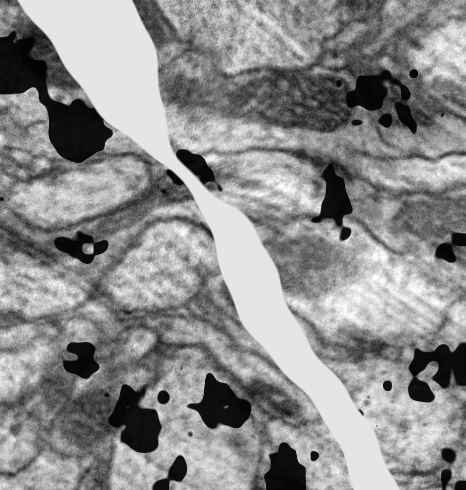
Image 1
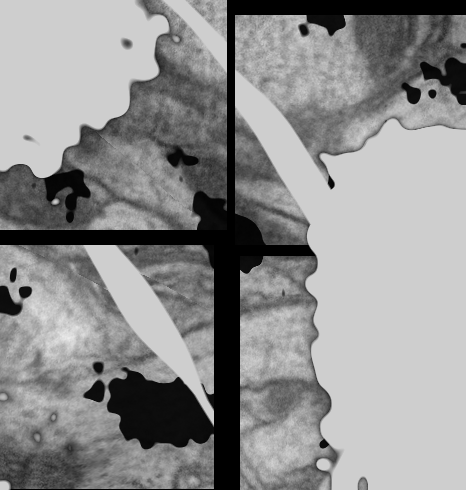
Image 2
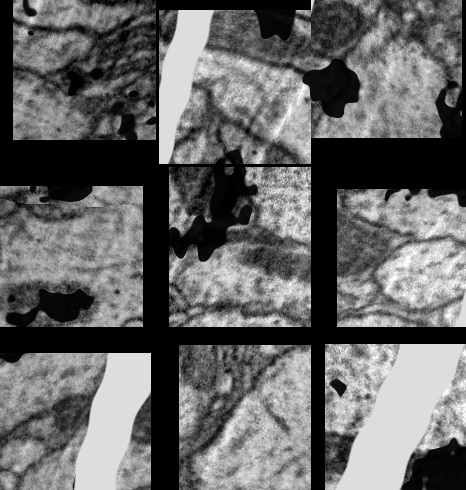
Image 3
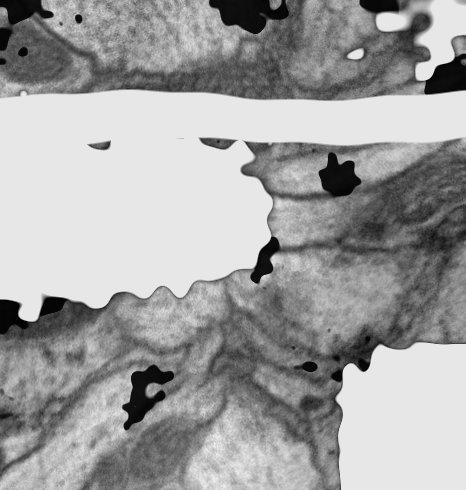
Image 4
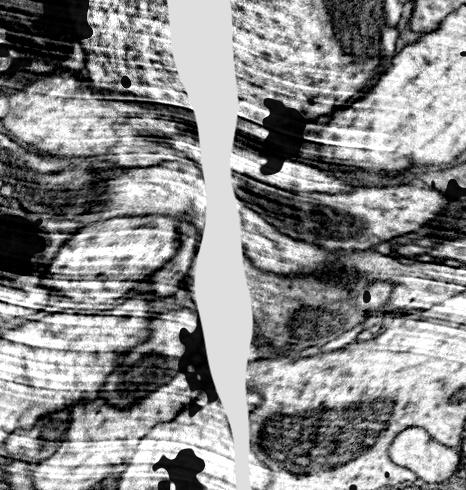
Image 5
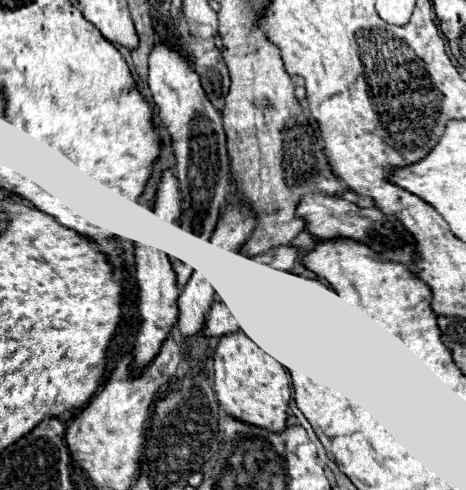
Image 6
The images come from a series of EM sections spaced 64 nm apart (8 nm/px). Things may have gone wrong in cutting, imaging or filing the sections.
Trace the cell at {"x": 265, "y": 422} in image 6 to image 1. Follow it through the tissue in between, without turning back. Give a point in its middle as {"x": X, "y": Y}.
{"x": 168, "y": 265}

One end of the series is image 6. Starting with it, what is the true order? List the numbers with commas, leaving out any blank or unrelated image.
6, 5, 2, 3, 4, 1

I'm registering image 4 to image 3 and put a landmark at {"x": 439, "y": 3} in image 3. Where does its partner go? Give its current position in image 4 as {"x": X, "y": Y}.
{"x": 291, "y": 379}

